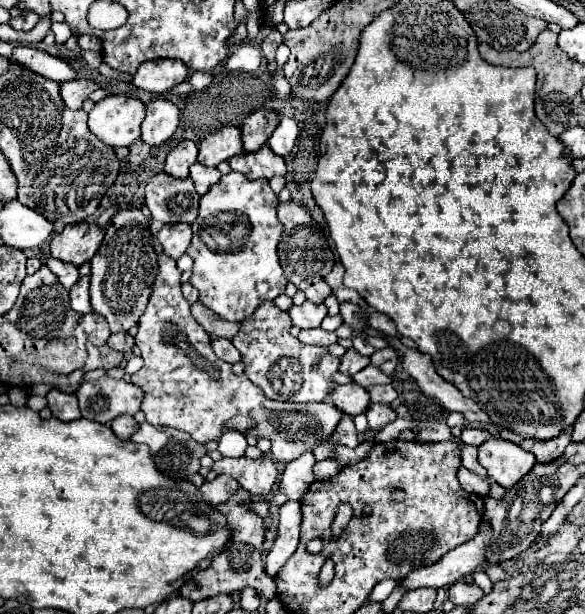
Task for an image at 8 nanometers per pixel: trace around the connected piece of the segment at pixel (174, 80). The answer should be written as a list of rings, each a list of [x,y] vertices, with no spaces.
[[[165,58],[143,62],[133,76],[133,86],[147,92],[163,94],[181,84],[183,80],[187,80],[187,66],[181,60]]]

